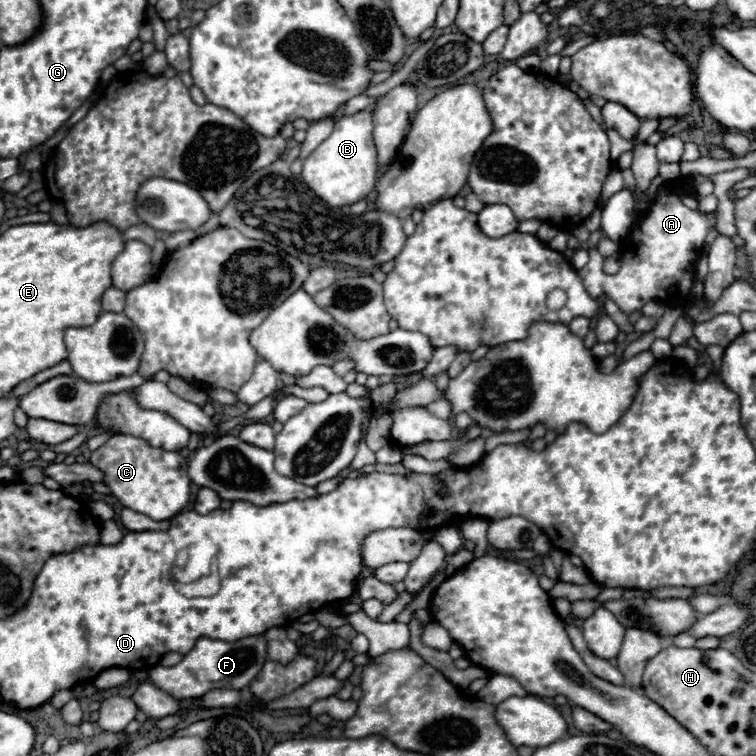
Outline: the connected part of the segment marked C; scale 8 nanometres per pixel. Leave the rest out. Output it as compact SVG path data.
M112 435L90 457L90 463L104 471L104 483L118 497L118 501L138 513L144 513L156 521L172 519L178 515L190 499L188 461L178 451L166 451L148 445L148 441L132 435Z

